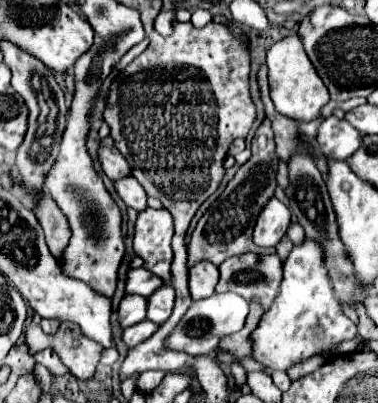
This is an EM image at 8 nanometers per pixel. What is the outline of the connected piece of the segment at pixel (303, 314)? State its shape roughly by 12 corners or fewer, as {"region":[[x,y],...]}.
{"region":[[316,241],[284,261],[274,305],[250,333],[268,371],[358,335]]}

